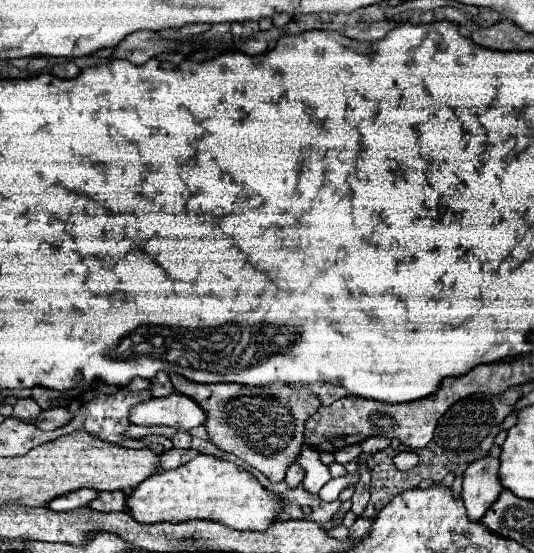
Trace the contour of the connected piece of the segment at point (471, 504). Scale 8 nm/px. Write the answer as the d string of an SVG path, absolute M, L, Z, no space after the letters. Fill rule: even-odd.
M484 457L464 471L462 501L470 521L480 521L502 493L498 467L500 461L496 457Z

